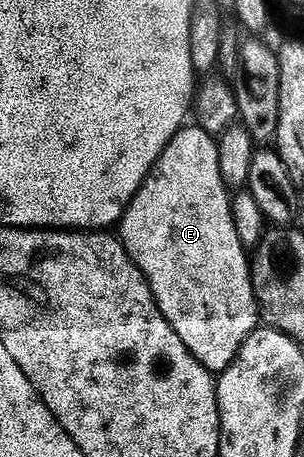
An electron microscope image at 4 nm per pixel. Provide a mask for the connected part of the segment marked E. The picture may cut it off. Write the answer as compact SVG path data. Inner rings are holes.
M196 124L186 125L174 138L167 144L167 148L159 156L157 163L153 165L153 171L145 178L145 183L139 188L139 192L129 202L125 209L125 214L120 220L119 241L131 256L134 264L141 269L143 276L149 281L151 292L157 301L157 307L163 312L163 316L175 328L179 340L187 344L191 356L199 360L210 372L220 372L235 360L239 348L253 335L254 330L259 326L259 311L257 309L257 297L253 294L253 275L251 273L251 258L245 246L239 240L239 232L235 232L235 220L233 219L233 207L231 205L230 191L226 190L223 184L223 176L219 172L219 148L218 139L214 135L208 134Z

